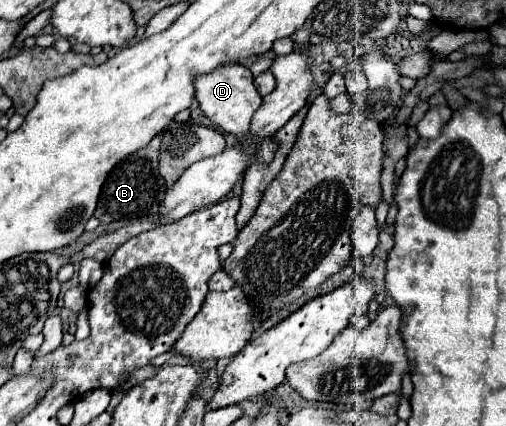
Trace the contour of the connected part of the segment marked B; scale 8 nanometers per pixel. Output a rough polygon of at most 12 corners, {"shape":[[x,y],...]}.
{"shape":[[161,137],[107,175],[101,223],[151,217],[167,191],[157,163]]}

